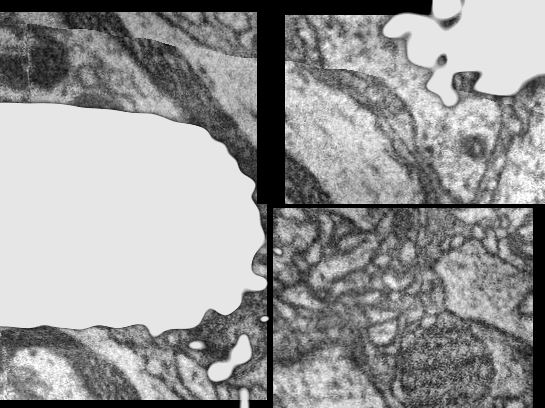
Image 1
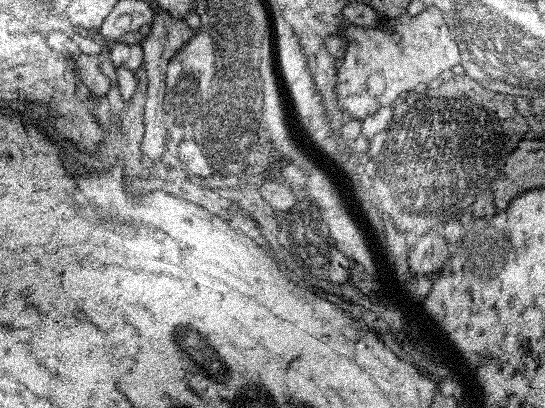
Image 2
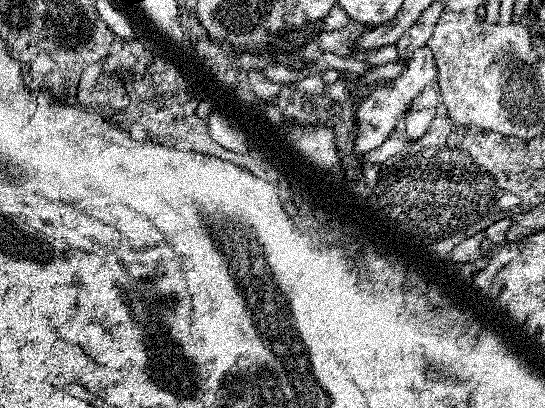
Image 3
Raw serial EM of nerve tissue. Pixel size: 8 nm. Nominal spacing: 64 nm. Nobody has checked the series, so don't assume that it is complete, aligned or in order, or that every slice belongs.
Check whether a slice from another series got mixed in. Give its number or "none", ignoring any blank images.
none

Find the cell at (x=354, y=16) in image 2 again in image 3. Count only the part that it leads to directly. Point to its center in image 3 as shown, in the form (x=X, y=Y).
(x=378, y=58)

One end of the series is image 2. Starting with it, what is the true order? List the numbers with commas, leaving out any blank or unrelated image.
2, 3, 1

